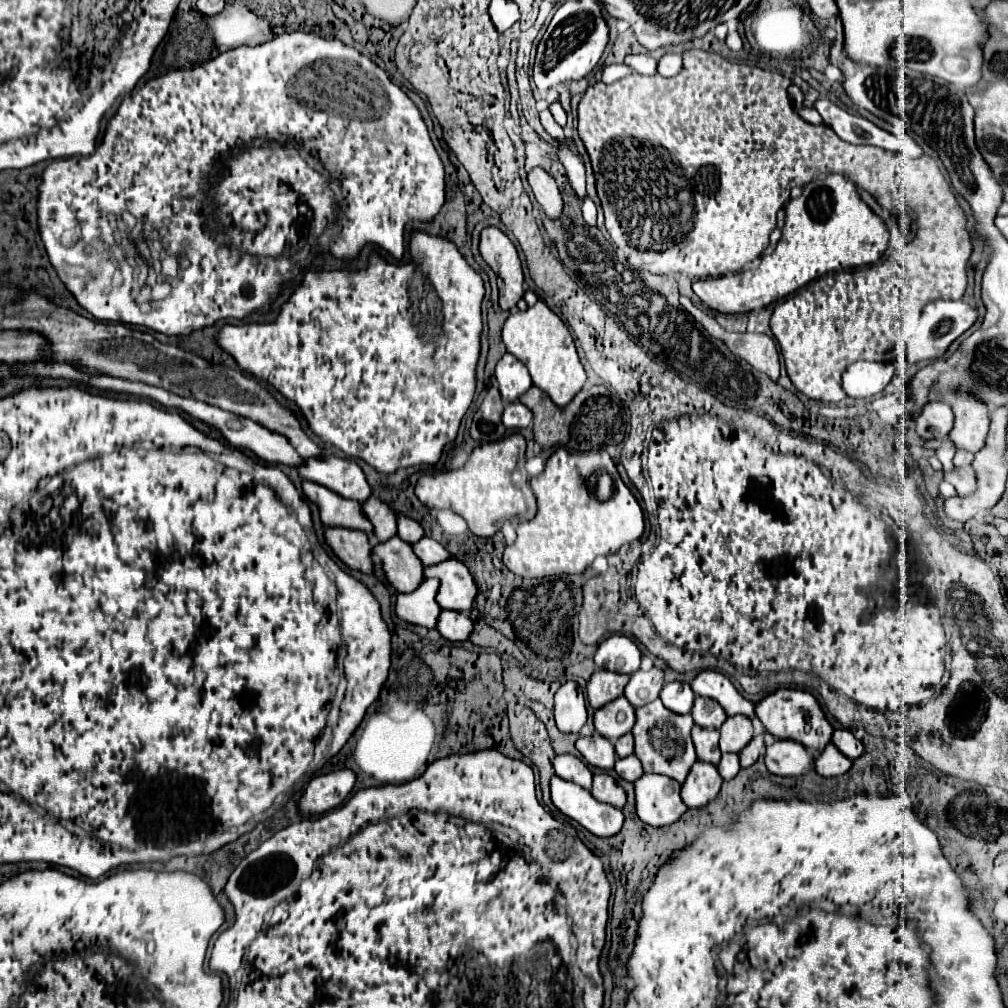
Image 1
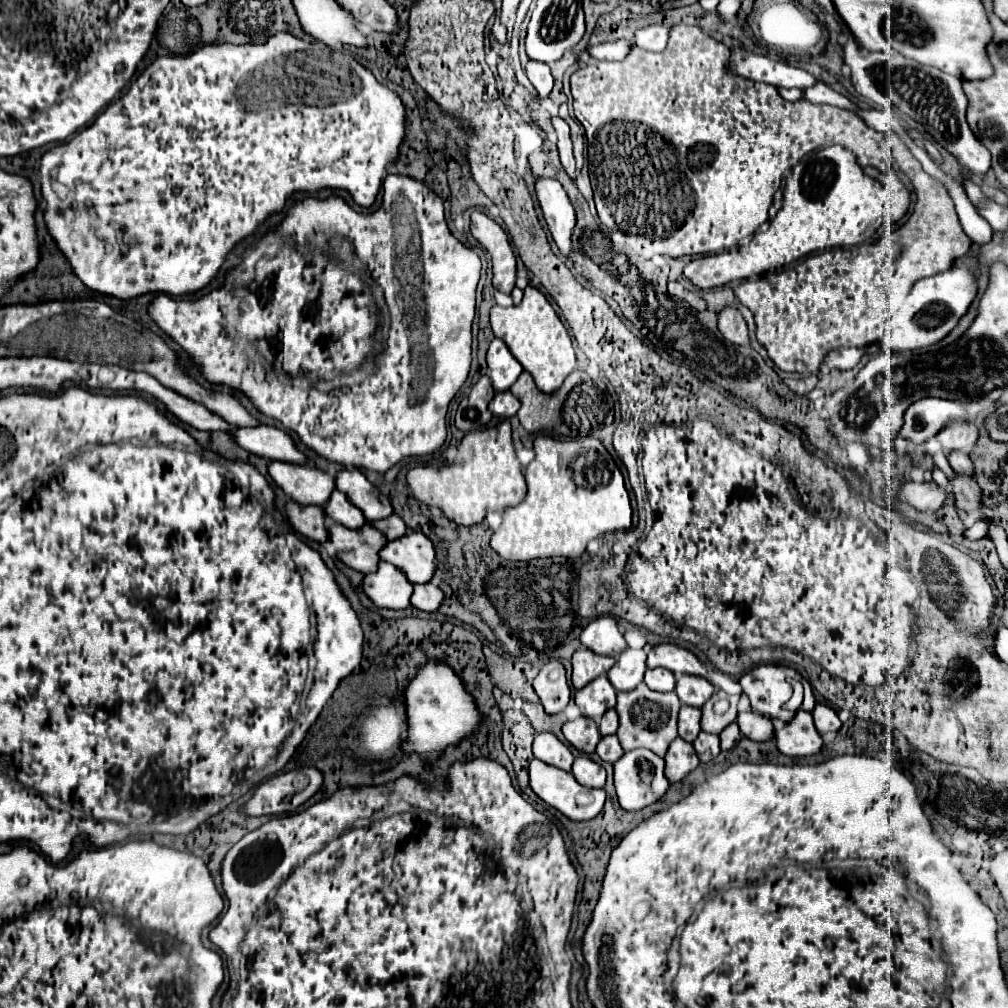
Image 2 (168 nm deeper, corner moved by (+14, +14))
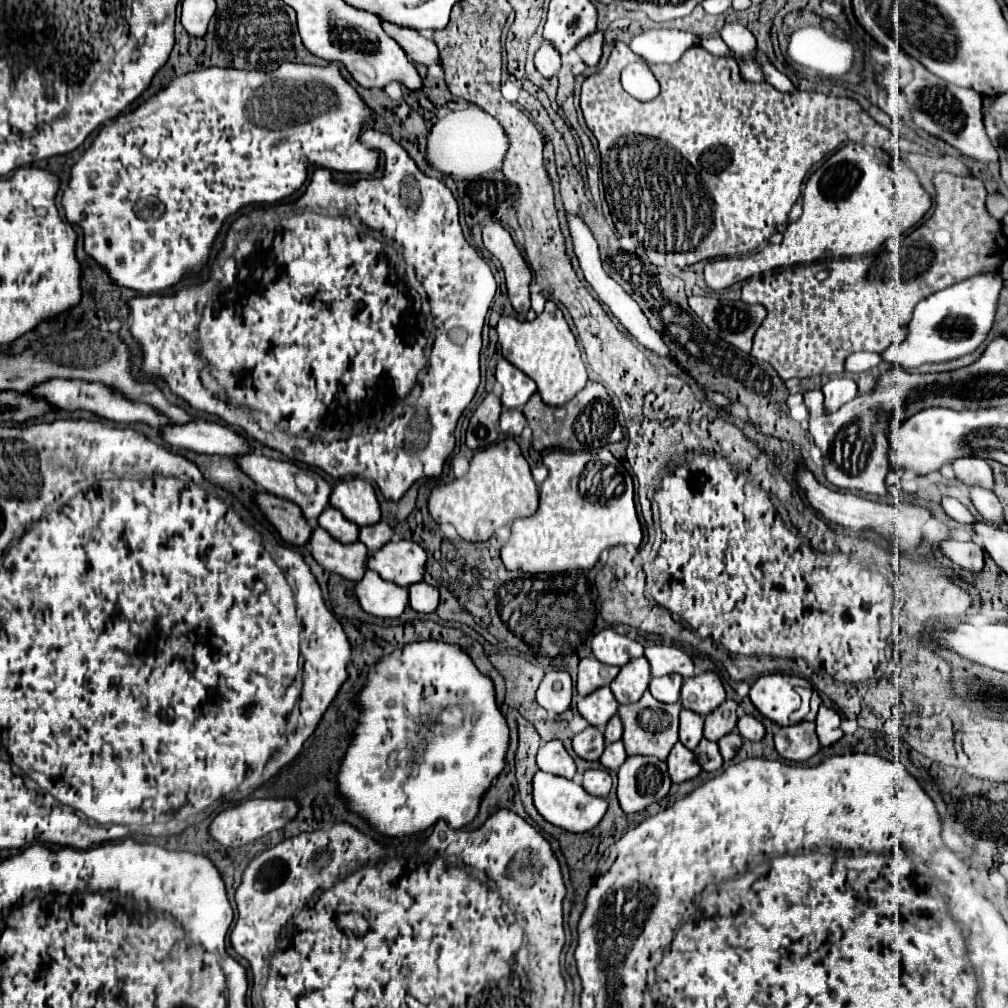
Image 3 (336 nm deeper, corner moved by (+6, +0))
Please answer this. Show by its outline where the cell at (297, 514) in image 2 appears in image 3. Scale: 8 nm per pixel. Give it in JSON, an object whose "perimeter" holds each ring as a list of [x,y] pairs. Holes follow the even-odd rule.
{"perimeter":[[[258,492],[254,496],[254,502],[266,516],[266,520],[278,530],[284,542],[292,546],[304,546],[310,540],[312,528],[302,518],[302,512],[298,506],[286,498],[278,498],[268,492]]]}

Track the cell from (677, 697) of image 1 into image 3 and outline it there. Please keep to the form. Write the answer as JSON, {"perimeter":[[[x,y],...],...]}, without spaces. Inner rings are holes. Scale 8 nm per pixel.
{"perimeter":[[[668,674],[668,676],[660,676],[660,678],[652,678],[650,680],[650,694],[658,700],[658,702],[666,702],[666,704],[674,704],[678,702],[678,694],[680,694],[680,684],[682,684],[682,676],[678,674]]]}

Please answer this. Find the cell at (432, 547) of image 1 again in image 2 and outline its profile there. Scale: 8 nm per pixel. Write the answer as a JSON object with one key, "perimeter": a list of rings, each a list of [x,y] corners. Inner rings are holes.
{"perimeter":[[[398,514],[390,516],[390,520],[380,520],[380,524],[376,524],[376,528],[378,528],[388,540],[398,540],[398,538],[402,538],[402,536],[408,534],[408,526],[404,524],[404,520],[402,520]]]}

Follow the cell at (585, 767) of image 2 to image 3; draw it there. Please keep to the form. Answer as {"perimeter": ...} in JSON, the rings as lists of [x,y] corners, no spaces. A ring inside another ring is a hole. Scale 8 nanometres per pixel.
{"perimeter":[[[586,770],[584,772],[584,780],[582,786],[586,788],[586,792],[590,792],[592,796],[600,796],[606,798],[610,788],[612,788],[612,778],[608,774],[608,770]]]}

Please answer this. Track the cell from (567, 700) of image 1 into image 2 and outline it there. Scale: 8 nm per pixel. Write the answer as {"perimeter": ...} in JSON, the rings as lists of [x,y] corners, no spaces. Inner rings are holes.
{"perimeter":[[[558,660],[544,664],[540,674],[534,678],[534,690],[540,696],[546,714],[560,714],[570,702],[570,688],[564,666]]]}

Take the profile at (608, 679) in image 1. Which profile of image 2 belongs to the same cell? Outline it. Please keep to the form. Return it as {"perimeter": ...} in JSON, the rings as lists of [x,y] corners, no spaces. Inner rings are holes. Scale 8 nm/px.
{"perimeter":[[[578,648],[572,656],[572,684],[576,690],[590,684],[600,674],[606,674],[614,666],[614,658],[598,656],[588,648]]]}

